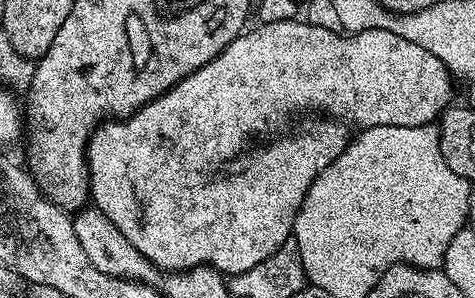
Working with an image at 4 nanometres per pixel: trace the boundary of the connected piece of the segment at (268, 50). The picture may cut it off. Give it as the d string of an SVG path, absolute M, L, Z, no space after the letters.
M302 18L259 23L257 27L243 31L219 56L212 58L212 62L188 74L188 78L172 86L172 90L160 98L148 102L128 117L111 118L99 124L90 136L90 144L86 148L86 168L90 172L90 200L93 207L99 208L110 219L112 226L116 226L116 230L120 230L120 234L124 234L124 238L128 238L128 242L132 242L132 246L136 246L136 250L140 250L140 254L163 273L184 272L188 268L205 266L215 268L223 277L229 278L252 270L252 266L260 266L264 258L276 254L276 250L280 250L280 246L291 239L296 214L312 182L316 182L319 174L363 128L434 124L451 107L455 81L444 62L440 62L434 54L428 54L424 46L416 46L416 42L400 38L400 34L392 34L392 30L377 28L343 34L341 31L333 32L322 26L308 24Z

